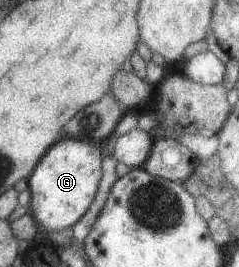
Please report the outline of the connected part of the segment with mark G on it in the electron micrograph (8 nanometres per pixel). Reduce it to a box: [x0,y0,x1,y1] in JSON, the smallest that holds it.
[28,136,105,232]

